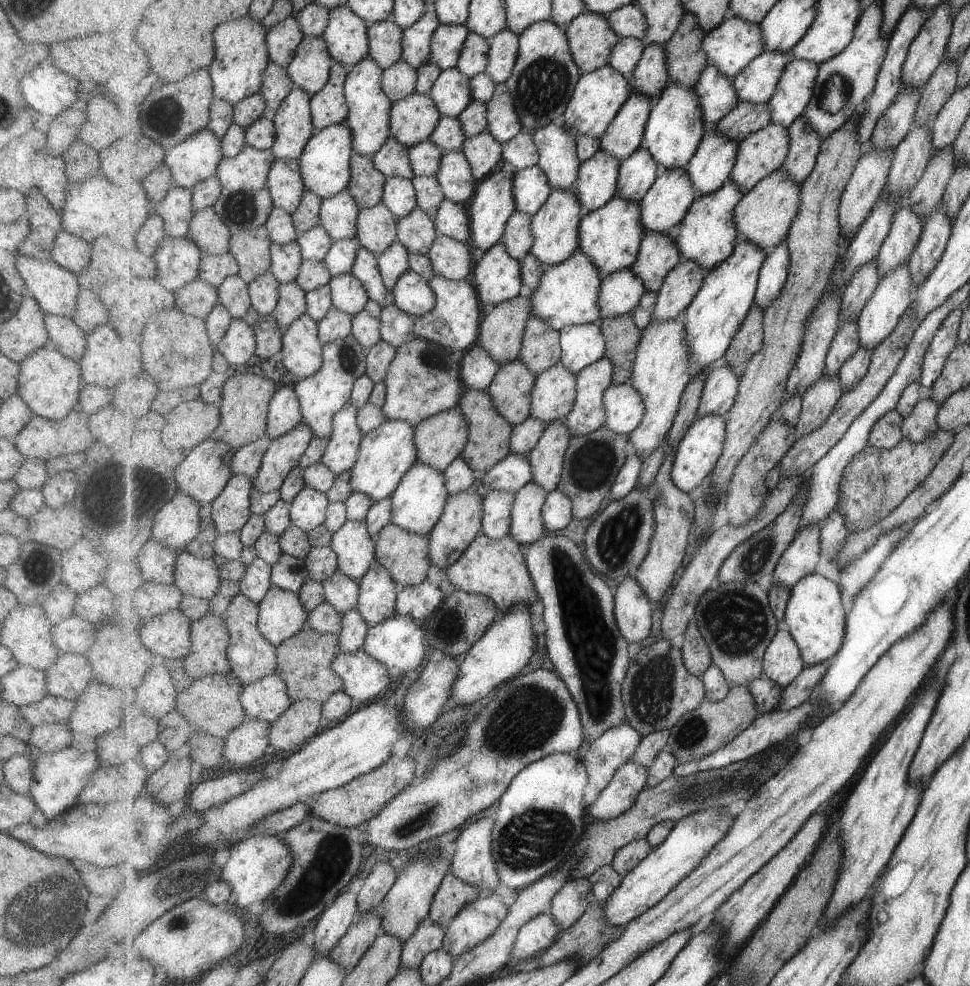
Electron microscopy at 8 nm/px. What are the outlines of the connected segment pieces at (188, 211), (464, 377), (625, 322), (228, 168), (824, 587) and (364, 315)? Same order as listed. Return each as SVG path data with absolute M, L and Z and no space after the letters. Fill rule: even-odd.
M174 186L167 198L154 204L157 214L163 218L168 236L186 238L189 224L193 221L195 207L193 192L187 188Z
M477 343L461 362L461 382L469 389L489 389L499 370L499 362Z
M632 314L604 318L601 321L604 331L607 358L613 362L613 384L630 383L633 377L633 366L636 362L637 348L640 345L642 330L633 320Z
M248 145L238 156L221 160L216 177L221 182L223 193L213 208L232 233L254 230L268 222L275 207L269 192L268 177L275 162L276 156L272 149L258 150Z
M811 574L793 586L782 626L796 639L805 666L823 664L837 655L841 644L845 641L845 624L847 624L847 610L843 608L841 602L839 585L833 580L827 580L825 576L819 574Z
M370 299L368 306L352 318L351 336L363 346L370 349L382 340L381 336L381 312L379 302Z

